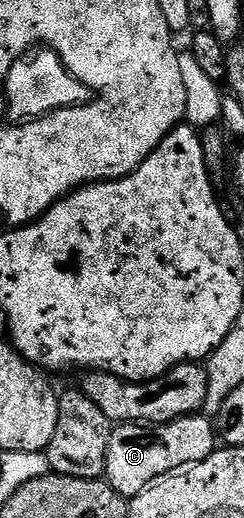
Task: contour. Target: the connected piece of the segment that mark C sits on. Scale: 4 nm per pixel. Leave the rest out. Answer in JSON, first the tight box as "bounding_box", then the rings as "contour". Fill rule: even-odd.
{"bounding_box":[104,415,216,499],"contour":[[[205,415],[181,417],[163,425],[122,423],[110,431],[104,479],[121,497],[129,499],[149,489],[164,475],[176,471],[176,467],[208,459],[215,448],[216,425]]]}

